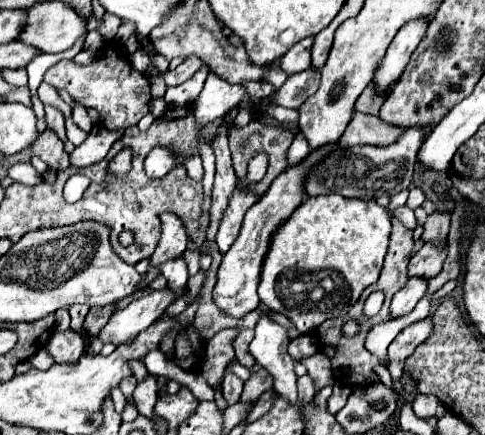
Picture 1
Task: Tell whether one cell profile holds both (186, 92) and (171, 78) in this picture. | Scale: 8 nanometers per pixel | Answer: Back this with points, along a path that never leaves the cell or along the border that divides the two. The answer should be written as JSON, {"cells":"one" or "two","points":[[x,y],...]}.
{"cells":"two","points":[[168,86],[177,86],[182,84],[182,82],[186,82],[204,66]]}

